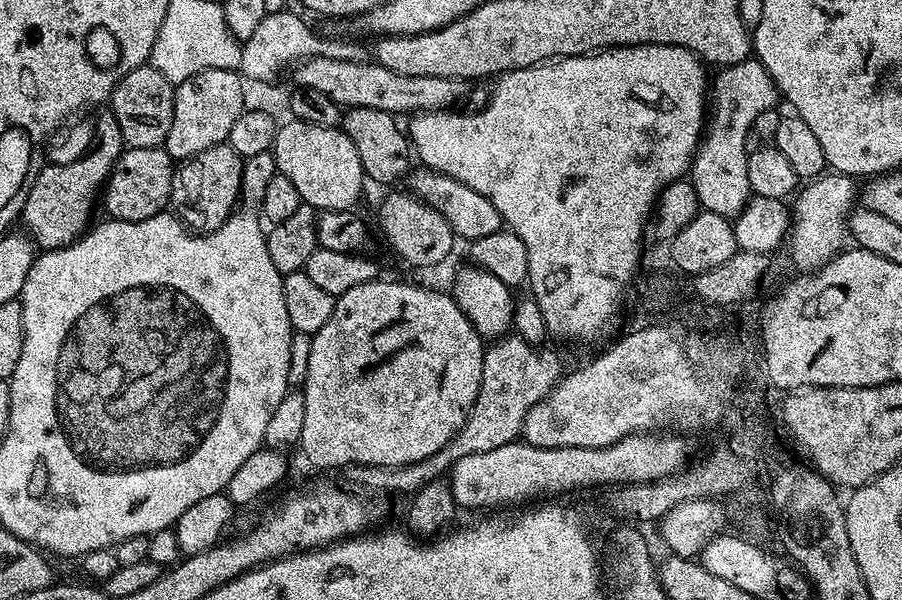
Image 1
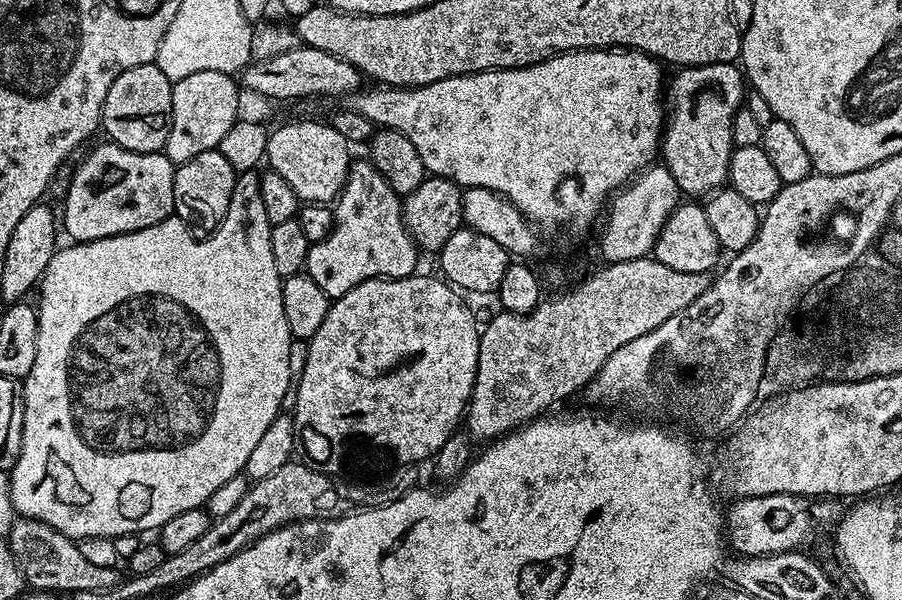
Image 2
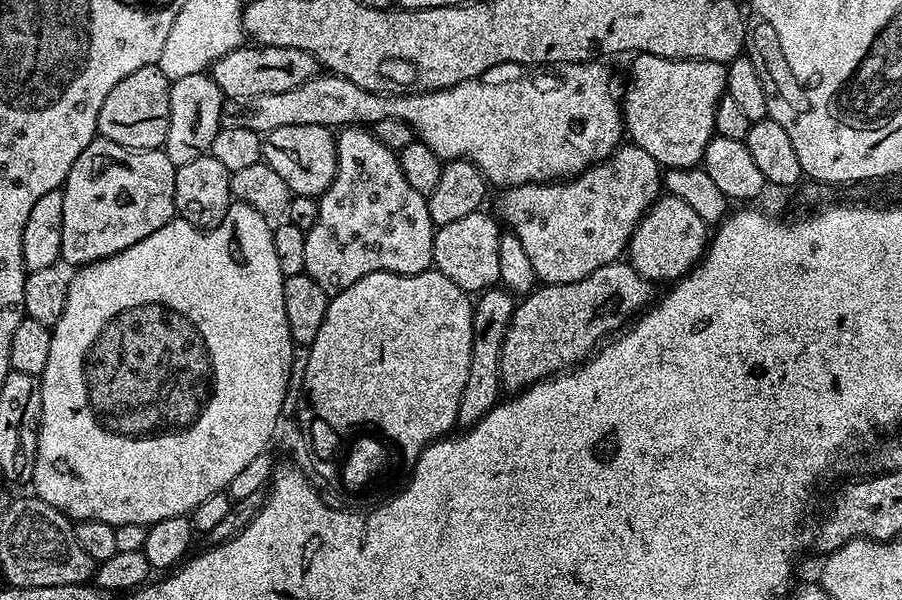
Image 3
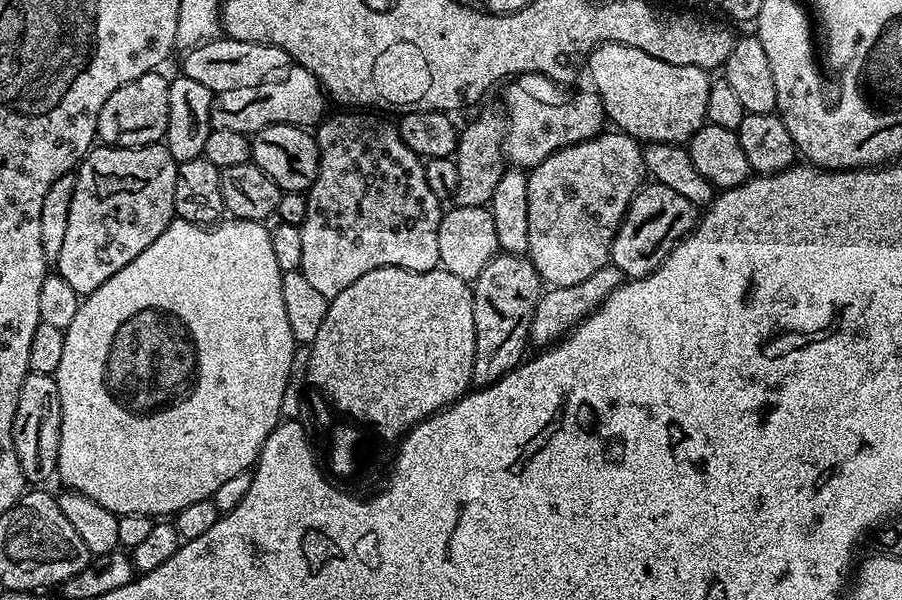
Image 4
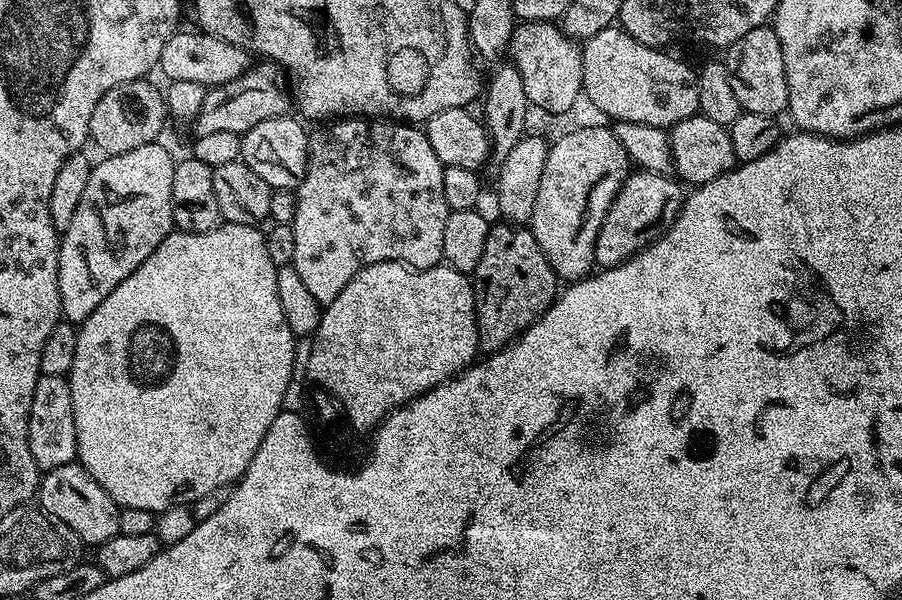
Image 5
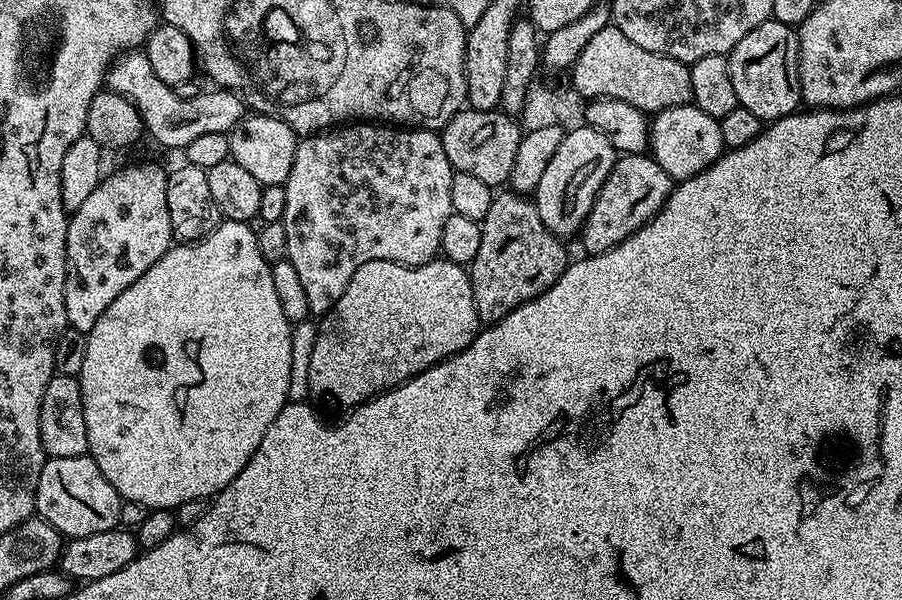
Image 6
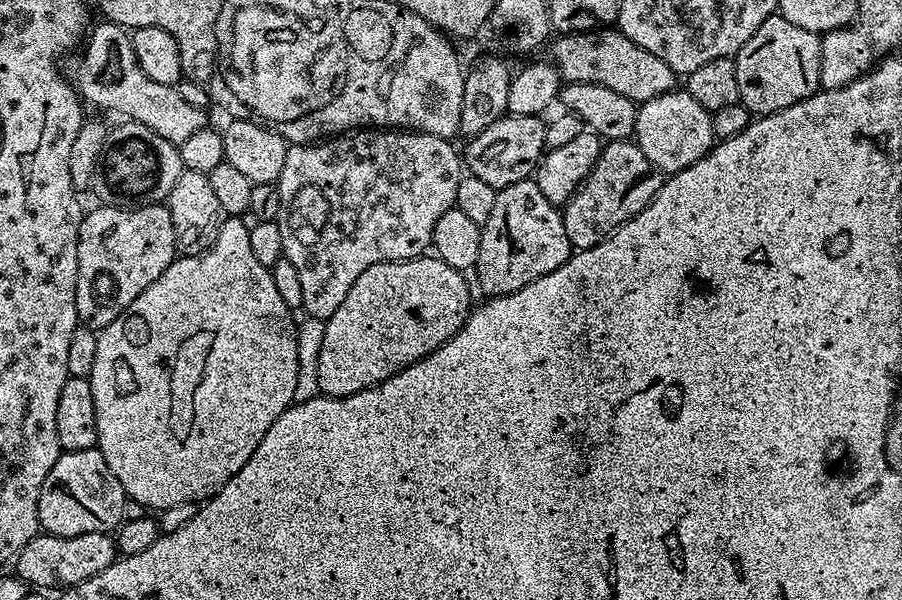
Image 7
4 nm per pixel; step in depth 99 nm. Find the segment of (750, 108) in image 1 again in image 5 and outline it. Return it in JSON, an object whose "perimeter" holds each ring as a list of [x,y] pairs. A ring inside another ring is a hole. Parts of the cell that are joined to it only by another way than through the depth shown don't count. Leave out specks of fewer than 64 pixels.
{"perimeter":[[[619,26],[598,30],[583,41],[583,95],[612,122],[638,122],[670,130],[678,122],[697,115],[697,69],[667,51],[640,44]]]}

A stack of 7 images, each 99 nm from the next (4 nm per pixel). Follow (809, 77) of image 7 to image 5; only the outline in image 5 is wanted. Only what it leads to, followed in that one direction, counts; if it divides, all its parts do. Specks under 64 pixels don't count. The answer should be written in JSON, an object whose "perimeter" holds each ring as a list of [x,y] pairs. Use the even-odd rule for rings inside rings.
{"perimeter":[[[775,27],[755,28],[750,34],[742,34],[738,42],[726,49],[722,59],[726,74],[730,74],[730,87],[743,111],[779,117],[787,109],[786,62],[782,62],[782,46]]]}

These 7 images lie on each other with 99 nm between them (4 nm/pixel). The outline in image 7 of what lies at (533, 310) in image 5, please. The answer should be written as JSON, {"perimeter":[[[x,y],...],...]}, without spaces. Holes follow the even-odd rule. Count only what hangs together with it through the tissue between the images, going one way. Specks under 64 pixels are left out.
{"perimeter":[[[529,178],[497,191],[494,211],[480,230],[474,275],[485,297],[514,294],[514,290],[530,286],[530,282],[550,274],[550,270],[558,270],[573,251],[570,238],[566,238],[561,209],[538,190],[535,179]]]}

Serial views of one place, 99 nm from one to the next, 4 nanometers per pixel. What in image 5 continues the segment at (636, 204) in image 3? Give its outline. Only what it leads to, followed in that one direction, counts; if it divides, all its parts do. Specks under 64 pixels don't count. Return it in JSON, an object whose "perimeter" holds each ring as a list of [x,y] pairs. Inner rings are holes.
{"perimeter":[[[592,124],[551,141],[530,231],[561,281],[575,282],[593,271],[598,230],[629,175],[628,155],[611,127],[599,128]]]}

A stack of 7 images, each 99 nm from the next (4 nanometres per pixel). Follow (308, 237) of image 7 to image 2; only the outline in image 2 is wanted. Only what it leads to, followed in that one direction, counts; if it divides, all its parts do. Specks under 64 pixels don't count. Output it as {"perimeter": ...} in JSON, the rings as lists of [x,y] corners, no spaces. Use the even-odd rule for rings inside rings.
{"perimeter":[[[353,159],[348,167],[348,180],[344,184],[339,196],[334,201],[334,215],[332,217],[332,229],[322,242],[311,245],[308,250],[308,263],[306,274],[326,290],[329,298],[335,298],[342,294],[350,294],[354,286],[358,286],[367,280],[401,280],[413,275],[417,271],[416,255],[418,249],[412,240],[412,235],[404,225],[404,205],[402,197],[386,182],[386,178],[373,166],[371,159]]]}

